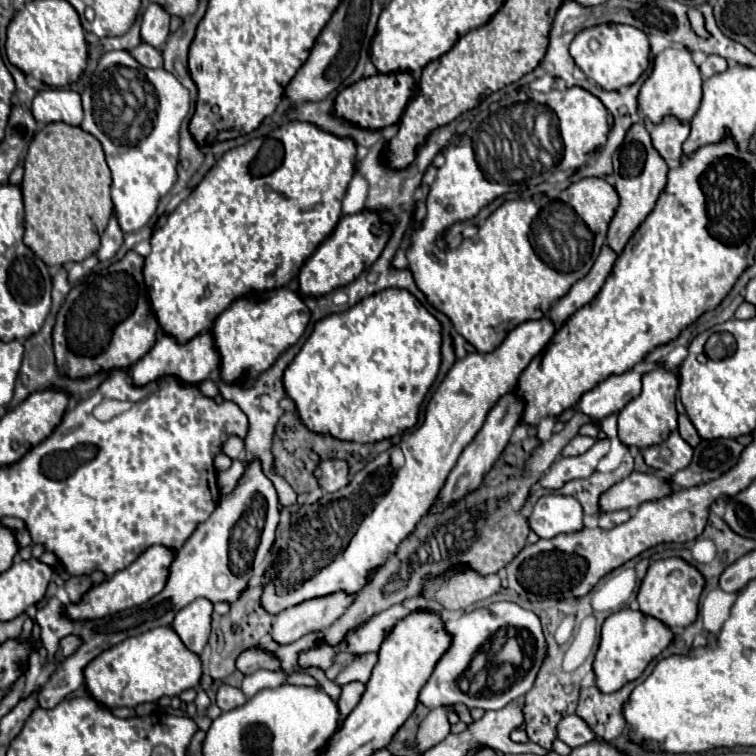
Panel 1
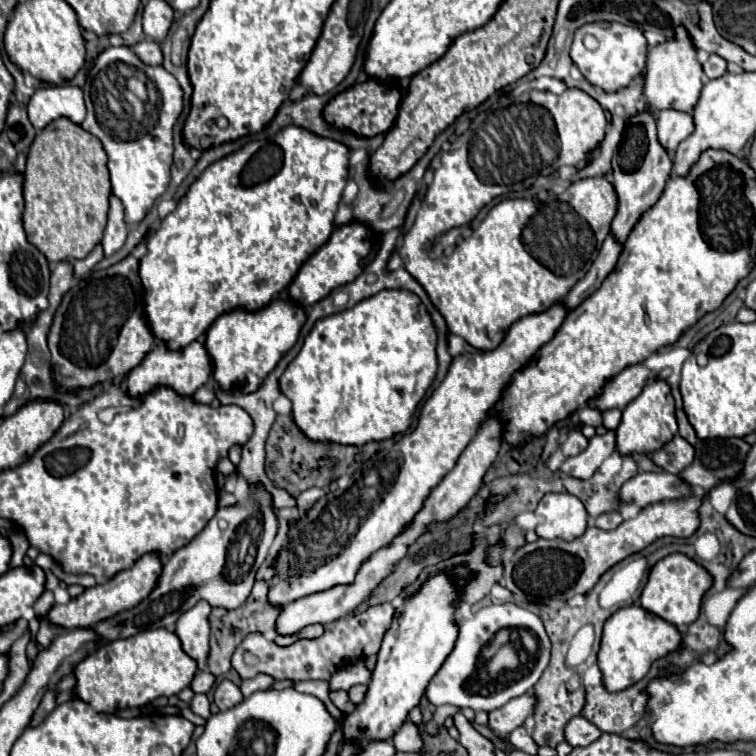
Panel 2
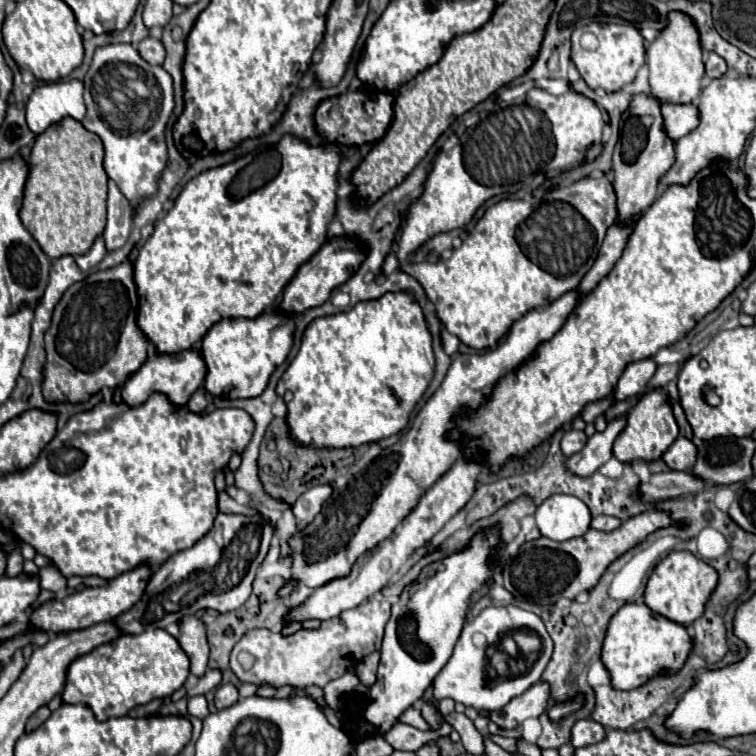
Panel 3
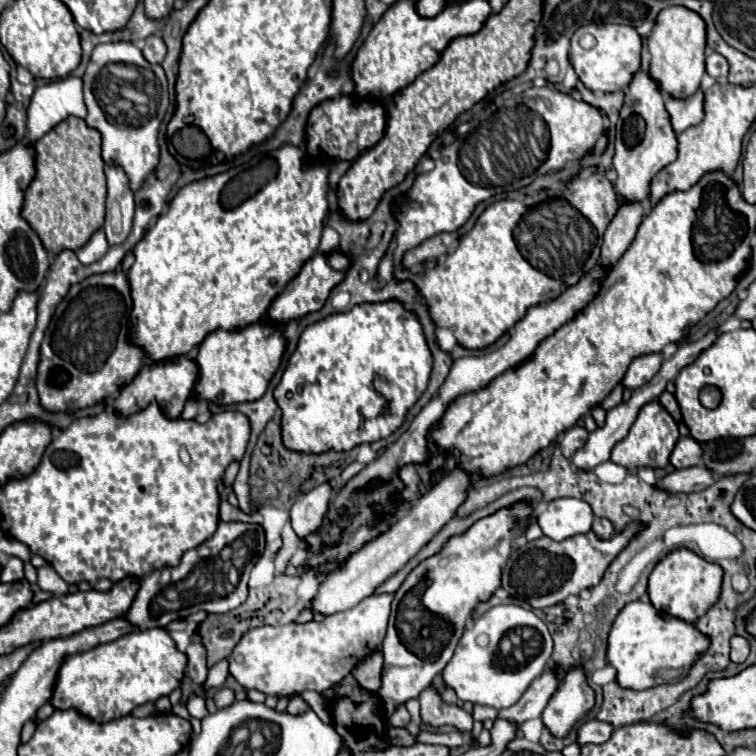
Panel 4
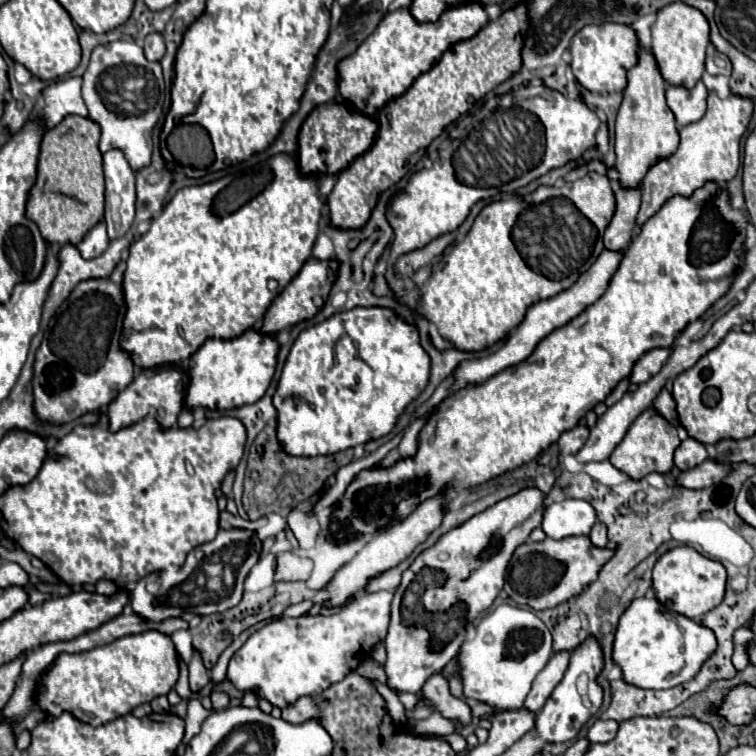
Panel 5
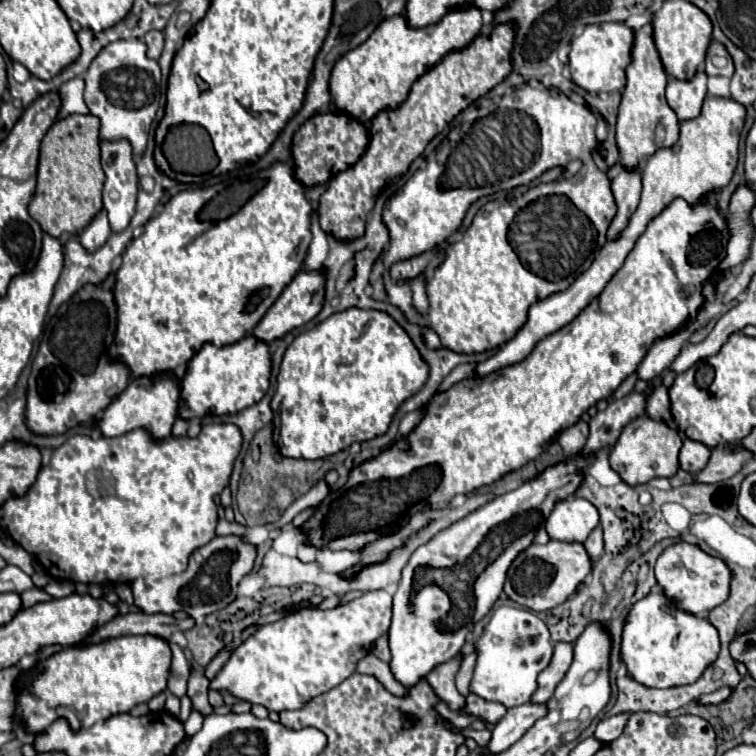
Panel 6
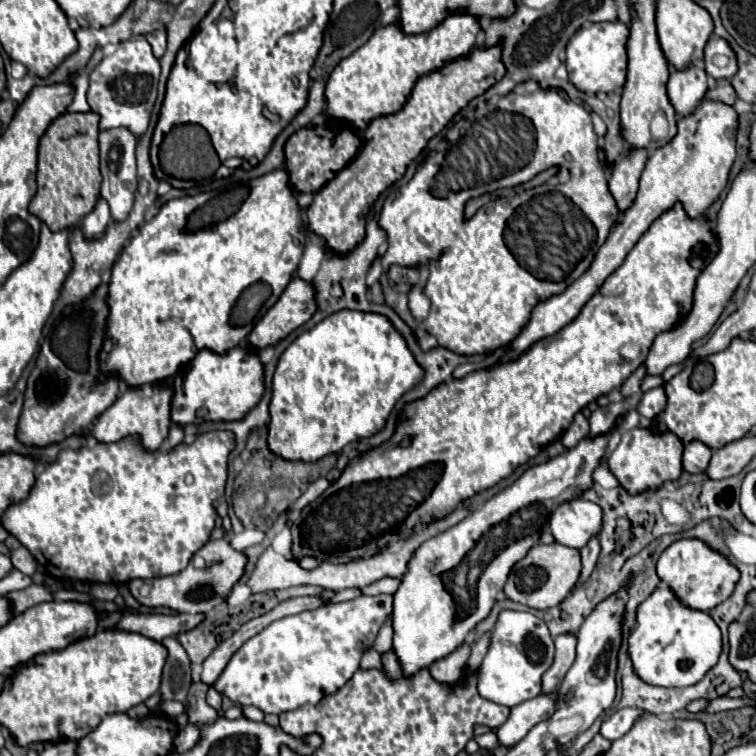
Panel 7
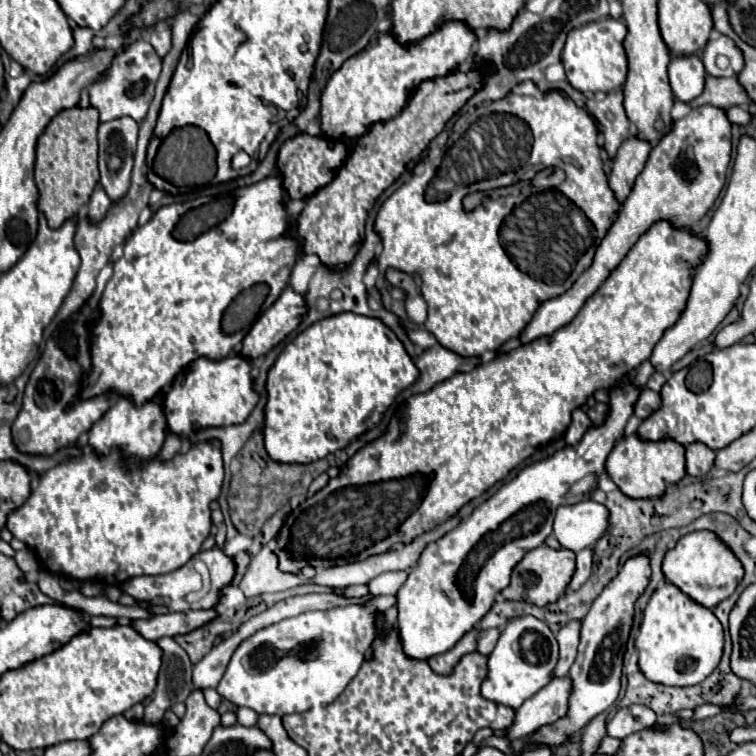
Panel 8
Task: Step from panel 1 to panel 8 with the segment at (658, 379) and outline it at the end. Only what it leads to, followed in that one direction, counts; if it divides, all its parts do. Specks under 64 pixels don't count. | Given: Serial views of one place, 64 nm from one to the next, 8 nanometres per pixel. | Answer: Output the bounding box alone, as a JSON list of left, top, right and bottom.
[606,434,686,498]

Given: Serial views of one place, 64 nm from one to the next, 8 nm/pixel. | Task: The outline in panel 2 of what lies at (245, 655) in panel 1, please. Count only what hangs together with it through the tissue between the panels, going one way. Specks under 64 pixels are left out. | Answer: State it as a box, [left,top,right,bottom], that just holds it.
[232,602,394,680]

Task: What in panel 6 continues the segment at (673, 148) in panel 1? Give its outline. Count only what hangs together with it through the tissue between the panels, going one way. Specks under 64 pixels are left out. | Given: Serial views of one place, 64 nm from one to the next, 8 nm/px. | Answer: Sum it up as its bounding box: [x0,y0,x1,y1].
[666,68,706,120]

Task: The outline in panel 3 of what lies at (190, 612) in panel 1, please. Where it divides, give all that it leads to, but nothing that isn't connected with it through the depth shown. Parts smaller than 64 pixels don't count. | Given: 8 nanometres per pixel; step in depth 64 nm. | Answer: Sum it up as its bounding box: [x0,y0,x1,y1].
[180,610,208,678]

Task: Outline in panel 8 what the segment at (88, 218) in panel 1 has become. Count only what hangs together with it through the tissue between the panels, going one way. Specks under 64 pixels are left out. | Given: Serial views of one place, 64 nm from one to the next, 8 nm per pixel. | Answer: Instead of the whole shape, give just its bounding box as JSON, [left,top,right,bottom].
[34,106,100,228]

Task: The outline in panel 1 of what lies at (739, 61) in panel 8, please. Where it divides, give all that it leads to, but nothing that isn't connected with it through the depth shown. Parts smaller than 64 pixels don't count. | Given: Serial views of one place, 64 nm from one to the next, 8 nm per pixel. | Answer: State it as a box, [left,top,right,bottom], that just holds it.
[700,56,728,78]

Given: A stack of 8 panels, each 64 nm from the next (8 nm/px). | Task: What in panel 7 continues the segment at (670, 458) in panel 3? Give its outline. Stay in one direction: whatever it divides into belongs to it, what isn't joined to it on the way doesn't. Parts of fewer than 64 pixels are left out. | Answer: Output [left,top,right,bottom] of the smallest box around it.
[684,442,712,474]

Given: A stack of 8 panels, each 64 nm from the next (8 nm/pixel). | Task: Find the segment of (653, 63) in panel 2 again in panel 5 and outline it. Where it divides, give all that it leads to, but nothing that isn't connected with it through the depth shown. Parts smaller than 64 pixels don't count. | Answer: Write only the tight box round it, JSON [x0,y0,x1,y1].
[652,2,710,88]

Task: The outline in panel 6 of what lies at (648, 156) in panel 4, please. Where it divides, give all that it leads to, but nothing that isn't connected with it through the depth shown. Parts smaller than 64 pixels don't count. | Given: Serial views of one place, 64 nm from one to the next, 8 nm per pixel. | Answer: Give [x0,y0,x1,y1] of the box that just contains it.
[616,24,678,170]

